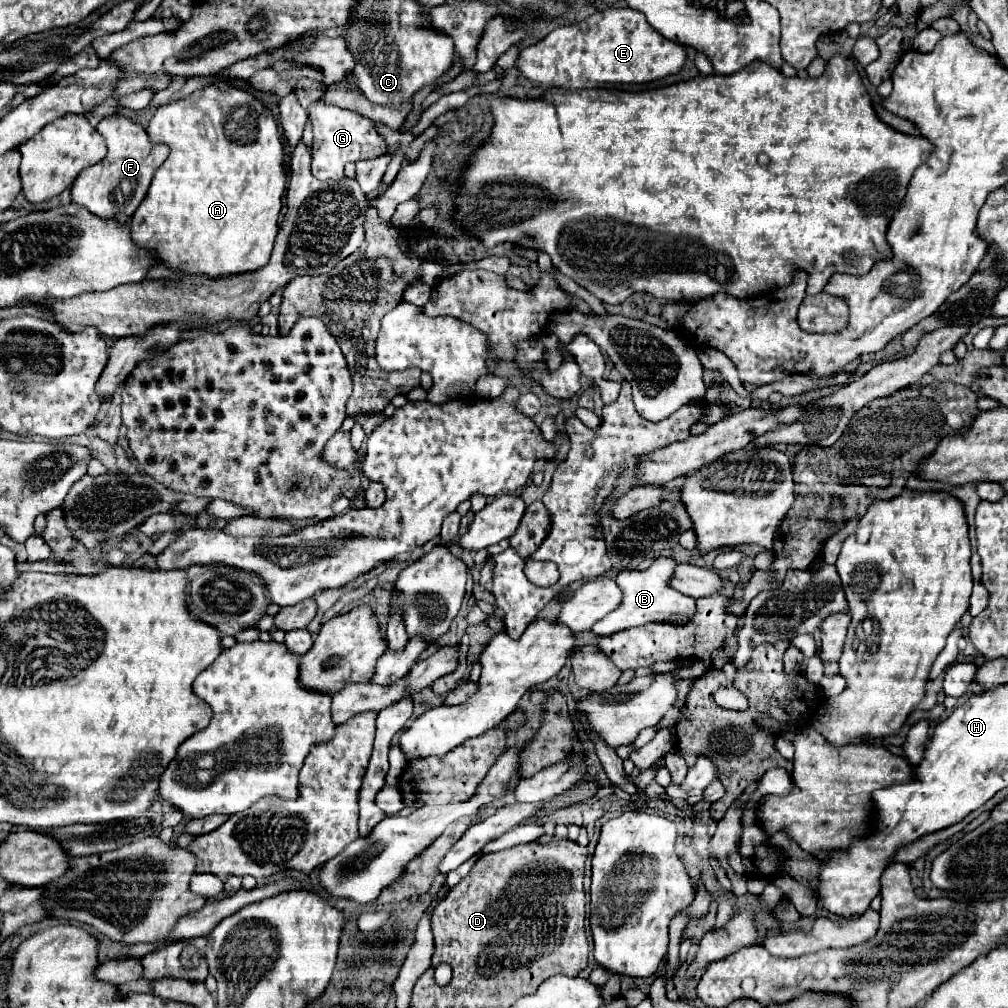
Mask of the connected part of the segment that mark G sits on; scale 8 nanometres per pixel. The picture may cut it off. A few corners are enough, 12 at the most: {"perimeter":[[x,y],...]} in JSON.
{"perimeter":[[313,102],[313,176],[387,152],[373,122]]}

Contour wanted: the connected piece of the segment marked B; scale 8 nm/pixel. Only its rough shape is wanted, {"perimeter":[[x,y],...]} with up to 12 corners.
{"perimeter":[[657,556],[623,570],[623,602],[591,628],[595,636],[693,616],[695,600],[671,588],[679,562]]}

